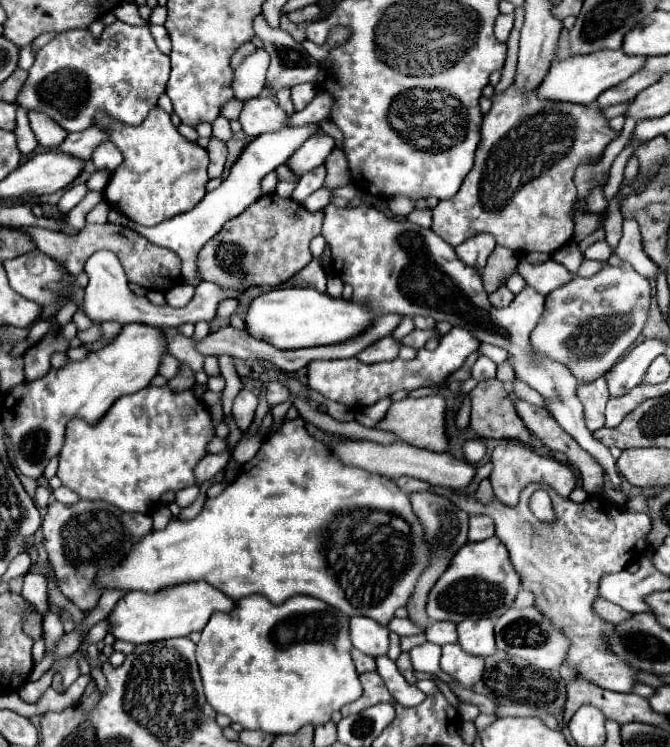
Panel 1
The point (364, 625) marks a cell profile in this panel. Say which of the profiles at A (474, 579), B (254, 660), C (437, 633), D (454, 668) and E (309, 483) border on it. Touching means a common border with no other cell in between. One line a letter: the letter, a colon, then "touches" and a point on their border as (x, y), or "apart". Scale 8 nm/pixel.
A: apart
B: touches (348, 633)
C: apart
D: apart
E: touches (370, 618)

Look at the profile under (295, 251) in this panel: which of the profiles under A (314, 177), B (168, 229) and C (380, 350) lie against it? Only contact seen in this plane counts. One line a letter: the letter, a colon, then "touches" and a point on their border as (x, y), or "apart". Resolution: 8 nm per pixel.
A: touches (296, 201)
B: touches (216, 234)
C: apart

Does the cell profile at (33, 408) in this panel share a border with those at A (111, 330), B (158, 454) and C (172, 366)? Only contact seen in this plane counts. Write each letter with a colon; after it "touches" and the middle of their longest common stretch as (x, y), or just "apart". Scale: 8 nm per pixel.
A: touches (118, 334)
B: touches (99, 418)
C: touches (160, 362)

